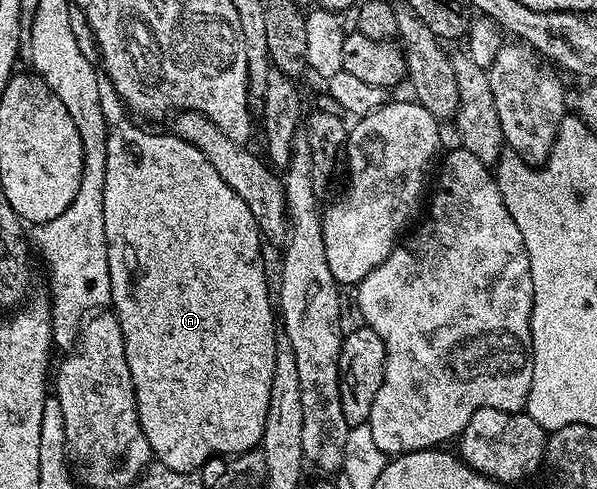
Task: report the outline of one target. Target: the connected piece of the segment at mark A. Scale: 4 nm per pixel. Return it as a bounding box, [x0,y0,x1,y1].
[99,78,279,472]

